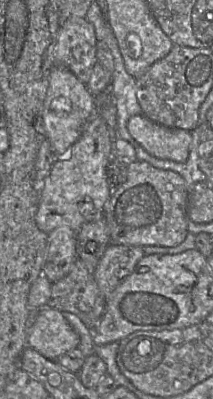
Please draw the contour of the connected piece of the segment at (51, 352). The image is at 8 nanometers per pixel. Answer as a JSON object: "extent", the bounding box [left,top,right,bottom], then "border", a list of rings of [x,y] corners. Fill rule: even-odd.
{"extent":[28,306,79,361],"border":[[[48,306],[40,309],[28,331],[28,347],[52,361],[77,348],[79,343],[79,335],[62,312]]]}

